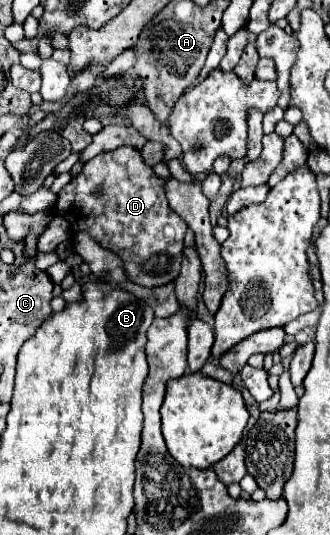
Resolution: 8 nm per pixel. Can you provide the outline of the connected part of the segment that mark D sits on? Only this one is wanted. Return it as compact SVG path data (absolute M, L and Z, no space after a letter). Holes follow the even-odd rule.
M121 146L85 162L81 174L59 192L55 214L69 220L73 232L85 230L103 248L117 252L125 260L129 280L135 284L163 286L181 272L187 224L171 210L163 192L163 178L155 176L133 146ZM97 188L101 188L101 196L93 198L91 194Z

